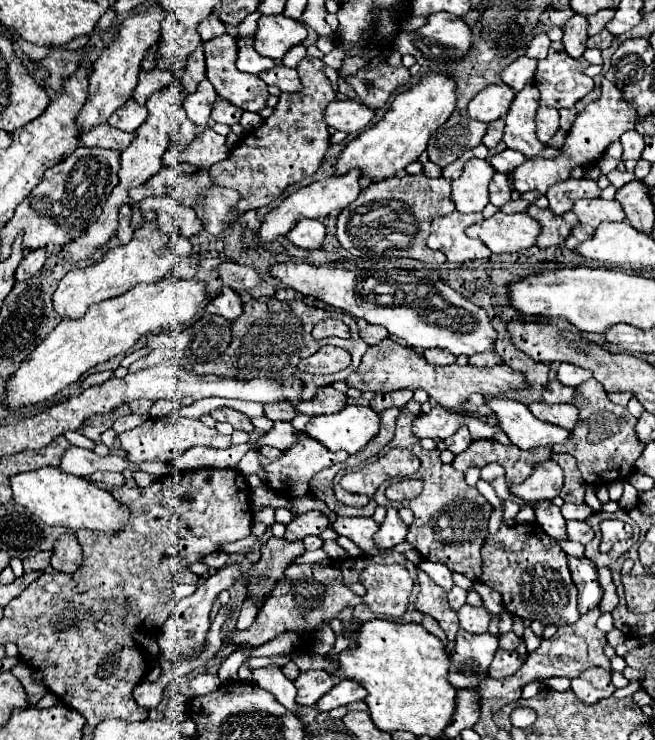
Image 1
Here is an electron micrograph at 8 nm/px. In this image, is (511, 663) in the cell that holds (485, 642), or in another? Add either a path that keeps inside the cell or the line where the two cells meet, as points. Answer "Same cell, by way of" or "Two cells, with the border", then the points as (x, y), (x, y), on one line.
Two cells, with the border (487, 678), (490, 663), (492, 662), (492, 659), (494, 658), (494, 655), (496, 654), (496, 651), (499, 648)

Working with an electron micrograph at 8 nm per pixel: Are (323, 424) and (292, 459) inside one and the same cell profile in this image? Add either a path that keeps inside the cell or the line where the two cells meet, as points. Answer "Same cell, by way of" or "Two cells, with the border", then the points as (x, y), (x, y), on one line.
Two cells, with the border (305, 434), (309, 435), (309, 438), (316, 439), (317, 442), (325, 445), (330, 451), (344, 450), (351, 456)

